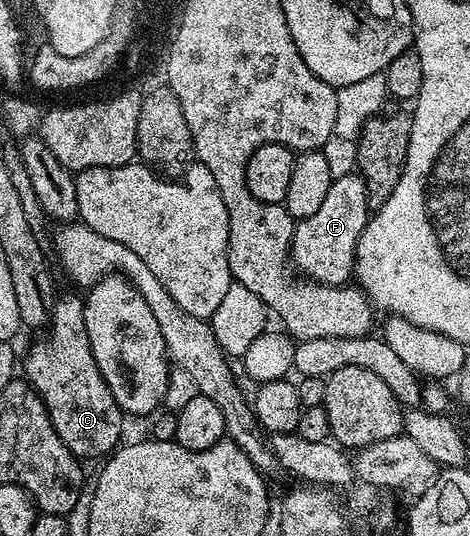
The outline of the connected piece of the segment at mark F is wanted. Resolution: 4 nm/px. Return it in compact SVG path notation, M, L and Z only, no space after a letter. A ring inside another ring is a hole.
M355 172L345 177L337 176L332 182L326 199L318 211L306 219L296 221L292 230L291 264L300 273L305 273L309 282L318 285L343 286L353 276L356 268L358 239L370 216L368 192L364 181Z

